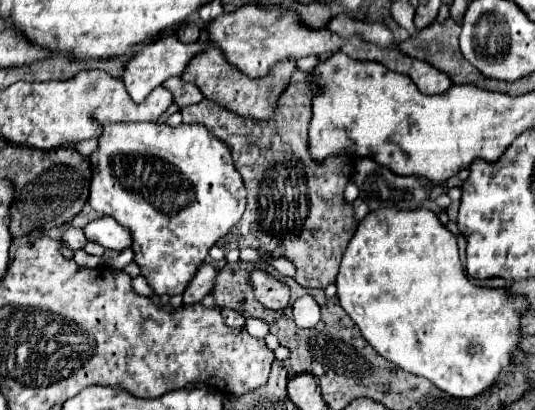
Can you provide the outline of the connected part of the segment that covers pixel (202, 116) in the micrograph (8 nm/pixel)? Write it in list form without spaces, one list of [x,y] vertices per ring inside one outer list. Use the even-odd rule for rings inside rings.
[[[308,83],[288,85],[282,93],[282,111],[276,111],[270,121],[238,117],[220,109],[210,99],[184,107],[180,113],[184,123],[204,125],[216,139],[230,147],[234,167],[242,175],[248,191],[248,205],[242,219],[216,245],[224,251],[254,247],[268,253],[282,245],[284,257],[296,265],[296,283],[300,287],[324,289],[334,283],[342,253],[354,235],[358,221],[352,205],[342,197],[352,175],[352,159],[346,155],[330,157],[322,165],[310,161],[306,141],[312,95],[314,91]]]

